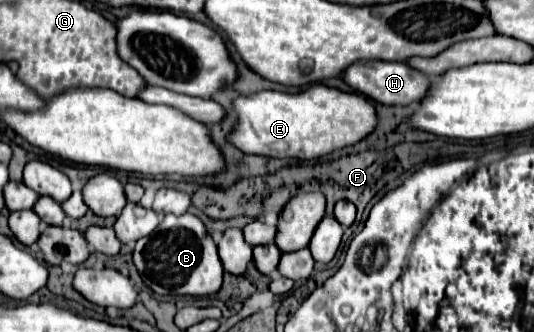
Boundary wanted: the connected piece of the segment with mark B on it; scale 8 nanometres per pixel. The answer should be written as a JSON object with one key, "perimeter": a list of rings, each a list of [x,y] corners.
{"perimeter":[[[184,213],[180,217],[166,215],[154,233],[150,233],[148,237],[142,237],[134,249],[134,265],[144,285],[158,295],[212,295],[220,289],[222,275],[224,275],[214,239],[208,235],[204,223],[190,213]]]}

